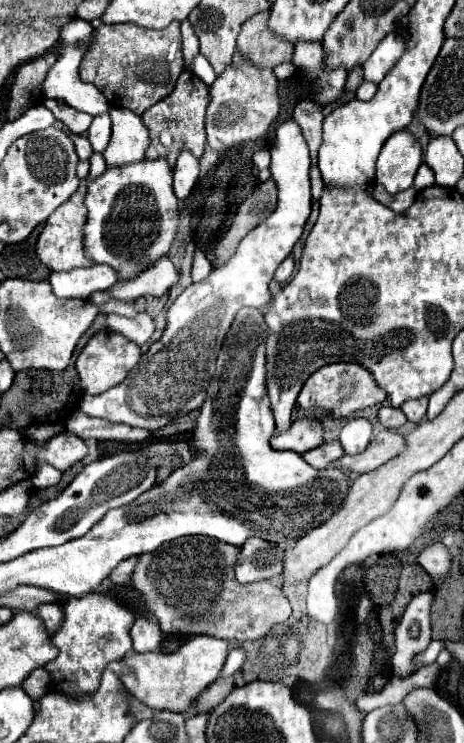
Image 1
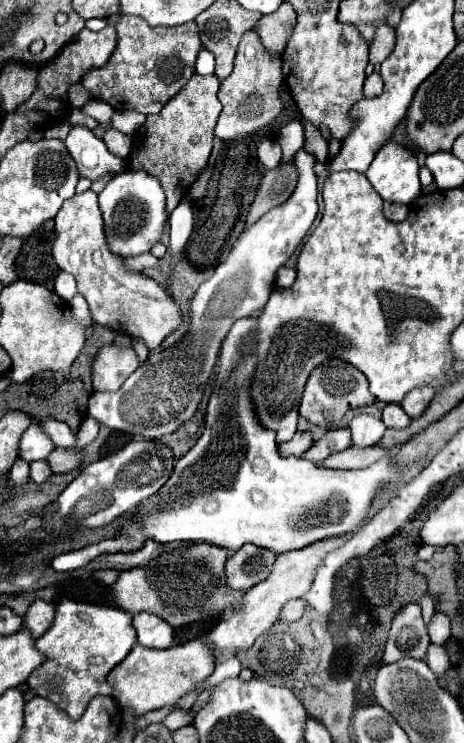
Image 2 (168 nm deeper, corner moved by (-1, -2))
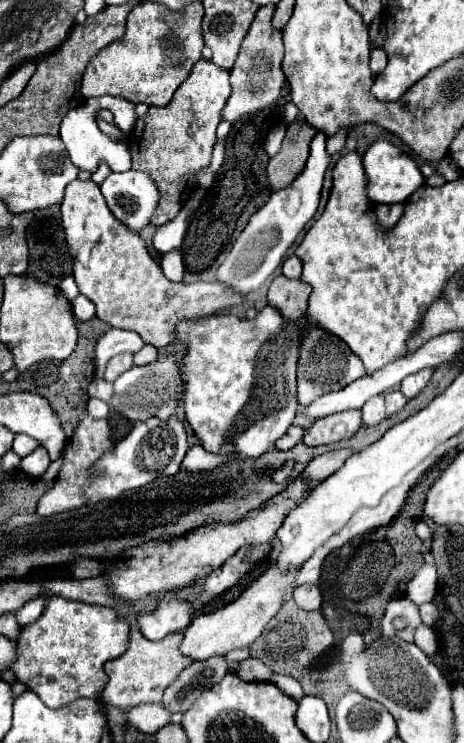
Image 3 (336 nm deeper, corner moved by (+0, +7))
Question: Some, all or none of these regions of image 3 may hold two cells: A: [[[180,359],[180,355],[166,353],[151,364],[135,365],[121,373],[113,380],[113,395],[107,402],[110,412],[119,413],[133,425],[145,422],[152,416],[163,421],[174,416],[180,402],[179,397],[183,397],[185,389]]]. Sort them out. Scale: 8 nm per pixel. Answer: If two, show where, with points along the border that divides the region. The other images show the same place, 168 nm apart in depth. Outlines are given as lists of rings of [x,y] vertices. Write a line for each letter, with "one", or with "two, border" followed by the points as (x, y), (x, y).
A: one

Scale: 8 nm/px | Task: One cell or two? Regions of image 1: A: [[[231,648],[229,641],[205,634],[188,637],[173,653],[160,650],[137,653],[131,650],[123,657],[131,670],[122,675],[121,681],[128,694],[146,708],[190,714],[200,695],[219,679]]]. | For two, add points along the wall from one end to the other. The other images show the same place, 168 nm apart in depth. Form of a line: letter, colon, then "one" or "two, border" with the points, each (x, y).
A: one

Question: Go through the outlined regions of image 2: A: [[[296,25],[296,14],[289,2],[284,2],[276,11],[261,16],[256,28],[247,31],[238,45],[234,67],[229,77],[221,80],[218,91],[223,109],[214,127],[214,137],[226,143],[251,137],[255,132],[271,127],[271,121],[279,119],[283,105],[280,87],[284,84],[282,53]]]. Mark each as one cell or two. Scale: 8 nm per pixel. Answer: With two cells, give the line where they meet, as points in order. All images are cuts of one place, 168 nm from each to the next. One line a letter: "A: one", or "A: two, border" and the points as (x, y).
A: two, border (256, 28), (256, 33), (262, 44), (279, 56)

